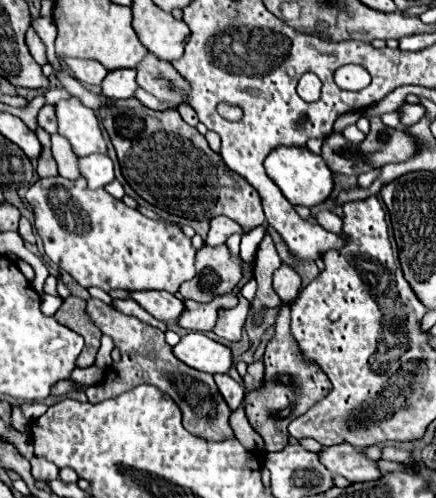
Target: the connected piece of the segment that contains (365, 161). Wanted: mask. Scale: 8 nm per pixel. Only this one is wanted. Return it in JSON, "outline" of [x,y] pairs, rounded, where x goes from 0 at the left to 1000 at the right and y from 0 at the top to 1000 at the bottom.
{"outline":[[[851,233],[851,265],[837,273],[837,281],[828,289],[810,289],[800,285],[787,269],[764,265],[759,273],[745,277],[741,285],[741,321],[750,325],[759,345],[782,345],[782,349],[828,349],[828,345],[846,345],[856,337],[874,337],[892,325],[924,325],[933,321],[933,313],[943,313],[952,305],[952,281],[924,265],[924,261],[901,261],[874,249],[869,233]]]}

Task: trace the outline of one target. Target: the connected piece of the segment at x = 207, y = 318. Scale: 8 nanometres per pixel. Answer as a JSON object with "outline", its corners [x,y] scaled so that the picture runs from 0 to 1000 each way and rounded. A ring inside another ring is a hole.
{"outline":[[[525,586],[521,594],[493,594],[493,602],[484,602],[479,610],[420,602],[424,622],[420,635],[411,635],[406,651],[433,667],[475,667],[498,647],[498,627],[511,618],[534,618],[544,614],[544,606],[548,602],[534,586]]]}

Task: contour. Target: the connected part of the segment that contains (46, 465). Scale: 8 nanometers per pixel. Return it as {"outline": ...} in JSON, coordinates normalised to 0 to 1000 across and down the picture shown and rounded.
{"outline":[[[89,916],[71,920],[71,940],[76,940],[71,948],[76,948],[80,964],[108,968],[108,964],[126,964],[135,956],[135,940],[122,928],[112,928],[103,920],[89,920]]]}

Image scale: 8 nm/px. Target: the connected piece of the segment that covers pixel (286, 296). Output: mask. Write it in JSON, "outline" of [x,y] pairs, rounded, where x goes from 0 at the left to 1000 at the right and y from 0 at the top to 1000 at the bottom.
{"outline":[[[649,526],[649,534],[626,550],[626,578],[640,590],[640,598],[649,606],[672,606],[686,578],[690,578],[690,554],[681,550],[677,538],[667,538],[663,530]]]}

